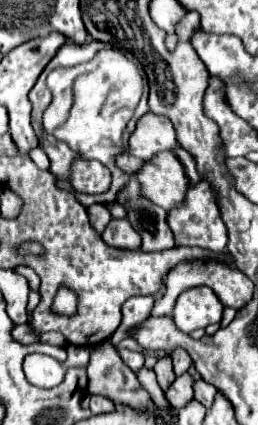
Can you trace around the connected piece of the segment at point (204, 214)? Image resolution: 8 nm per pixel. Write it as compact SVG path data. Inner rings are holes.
M200 180L196 186L192 186L186 194L186 204L182 208L170 210L168 212L168 224L172 226L176 244L180 246L198 246L204 250L214 250L214 252L224 252L228 244L228 232L226 226L220 218L220 210L216 206L214 190L210 190L210 184Z

